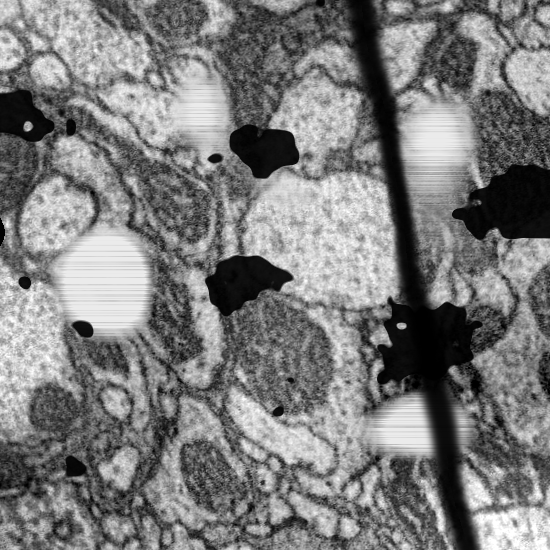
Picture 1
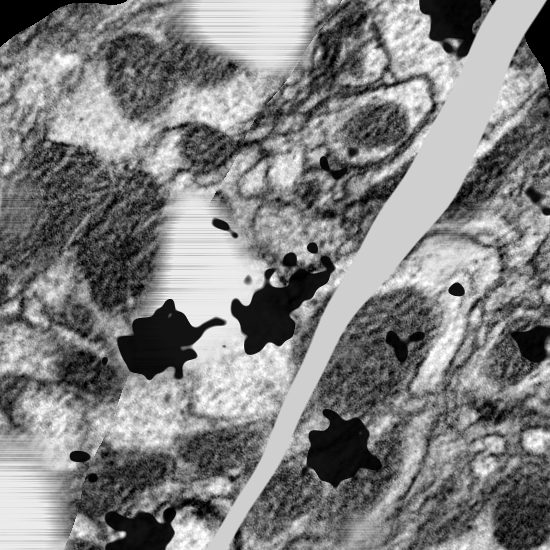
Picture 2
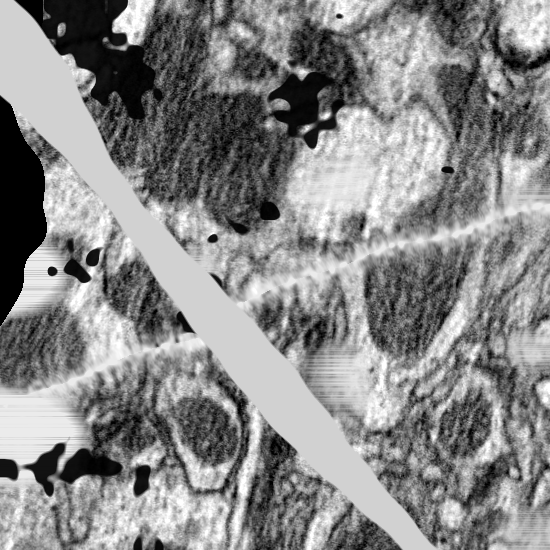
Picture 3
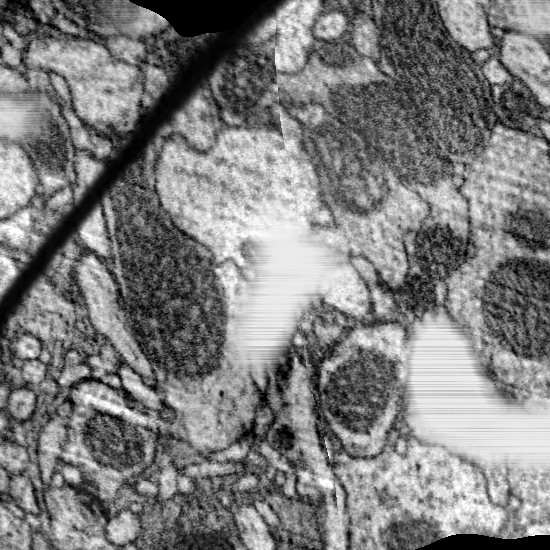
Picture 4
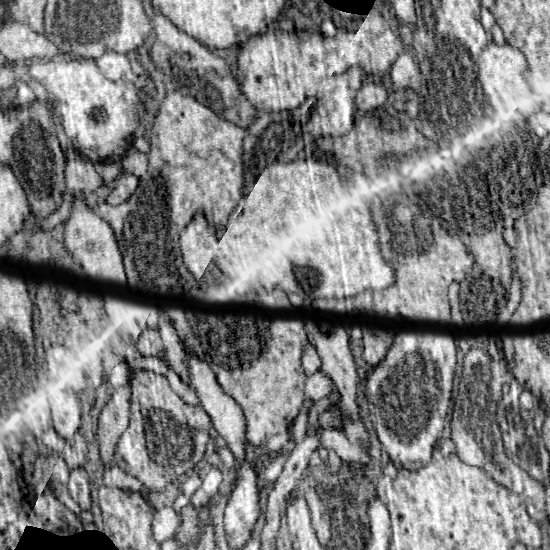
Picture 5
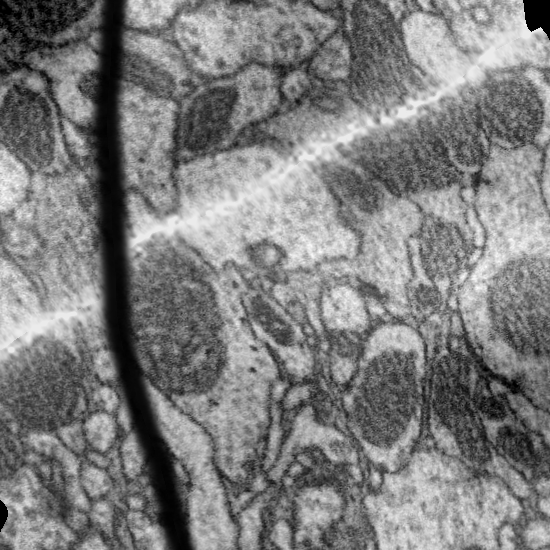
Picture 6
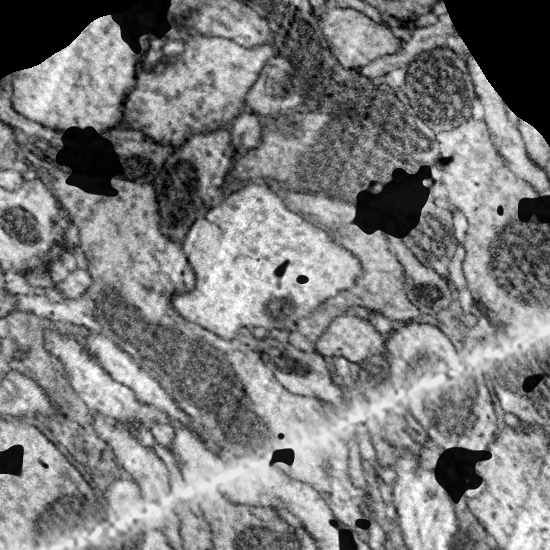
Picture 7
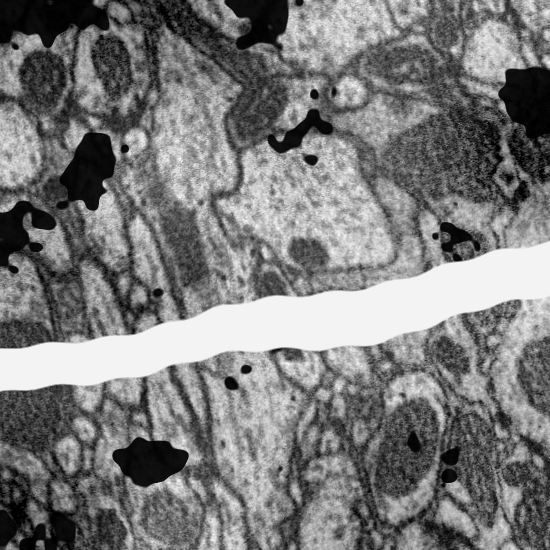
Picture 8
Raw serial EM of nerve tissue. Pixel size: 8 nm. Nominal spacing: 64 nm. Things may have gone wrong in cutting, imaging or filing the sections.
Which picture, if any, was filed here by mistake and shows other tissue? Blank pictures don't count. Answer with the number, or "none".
none

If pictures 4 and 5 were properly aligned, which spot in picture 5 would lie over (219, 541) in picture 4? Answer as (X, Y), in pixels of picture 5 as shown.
(263, 529)

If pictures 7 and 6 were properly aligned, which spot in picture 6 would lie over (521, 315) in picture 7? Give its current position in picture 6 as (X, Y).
(501, 348)

